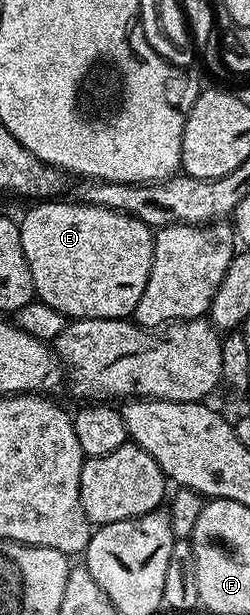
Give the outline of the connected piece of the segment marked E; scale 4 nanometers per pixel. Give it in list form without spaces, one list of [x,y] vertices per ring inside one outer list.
[[[42,201],[34,205],[23,219],[20,219],[20,241],[24,245],[24,257],[28,257],[28,269],[32,269],[32,285],[35,296],[41,302],[52,305],[62,315],[70,319],[130,319],[136,305],[140,301],[140,293],[144,293],[144,285],[148,285],[148,273],[154,260],[154,231],[147,223],[136,217],[126,215],[123,211],[113,211],[107,207],[97,207],[77,201]]]

